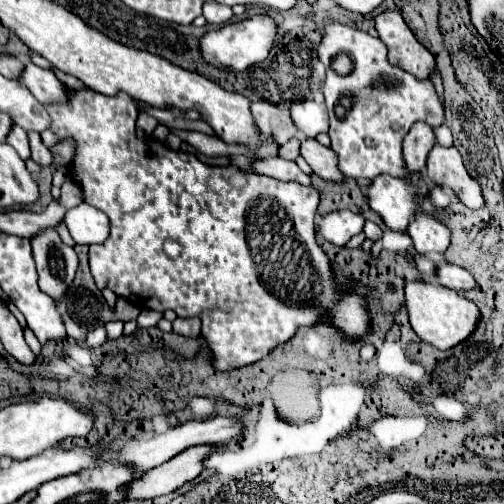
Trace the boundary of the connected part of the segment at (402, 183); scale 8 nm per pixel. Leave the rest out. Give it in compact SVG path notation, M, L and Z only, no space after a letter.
M408 173L406 177L380 175L374 177L368 189L368 203L392 231L404 231L418 209L416 199L424 195L428 195L428 185L422 173Z

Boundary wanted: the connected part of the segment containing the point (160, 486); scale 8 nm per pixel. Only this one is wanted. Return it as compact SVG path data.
M198 445L182 451L180 455L172 457L160 467L154 467L142 477L130 481L124 485L124 497L126 499L156 499L160 495L168 495L182 487L184 483L192 481L194 477L200 475L202 471L202 461L204 457L212 451L214 447L208 445Z

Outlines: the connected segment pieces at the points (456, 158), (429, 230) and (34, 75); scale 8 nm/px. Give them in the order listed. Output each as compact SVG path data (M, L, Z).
M434 145L426 163L426 181L430 185L438 185L450 191L468 207L482 209L484 195L480 183L466 171L462 155L456 147Z
M416 211L414 219L408 225L408 235L412 237L414 249L420 255L430 251L446 251L450 245L450 231L442 225L434 215L422 215L424 211Z
M28 63L20 81L32 91L32 95L40 103L62 103L68 101L68 87L50 71L36 67L34 63Z

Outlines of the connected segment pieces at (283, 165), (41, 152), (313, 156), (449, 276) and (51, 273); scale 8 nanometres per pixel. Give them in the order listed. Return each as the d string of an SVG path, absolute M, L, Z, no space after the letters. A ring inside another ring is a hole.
M272 157L272 159L266 159L266 161L254 161L254 169L256 169L256 173L270 175L270 177L276 177L276 179L282 179L282 181L284 179L294 179L294 181L304 183L304 185L312 183L310 177L300 171L296 161L286 161L286 159Z
M30 131L28 137L30 137L30 147L32 147L32 159L34 159L38 165L42 165L42 167L44 167L44 165L52 165L56 157L54 157L52 149L42 143L40 133Z
M302 139L300 153L318 177L326 181L334 181L334 183L344 181L344 175L340 175L336 151L332 147L320 145L316 139Z
M442 265L438 267L438 273L436 273L438 281L448 287L448 289L454 289L458 293L466 293L470 289L476 289L476 279L472 277L472 273L468 273L466 269L458 267L458 265Z
M48 229L32 237L32 253L38 267L40 289L60 301L74 281L78 267L76 251L62 243L56 229Z

